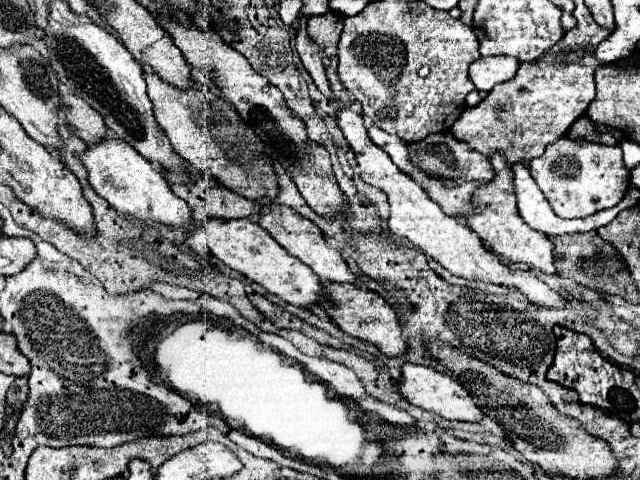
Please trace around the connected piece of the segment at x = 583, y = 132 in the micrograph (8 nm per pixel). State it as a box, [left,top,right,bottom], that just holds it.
[569,116,595,138]

